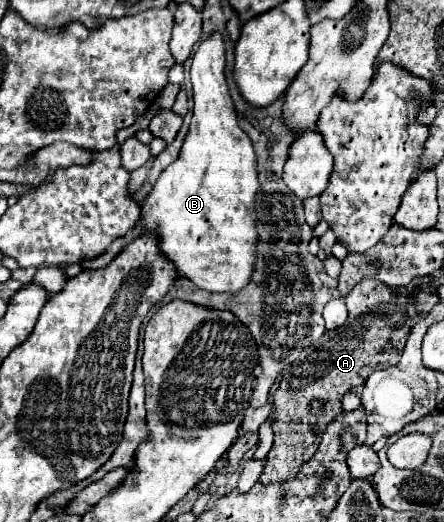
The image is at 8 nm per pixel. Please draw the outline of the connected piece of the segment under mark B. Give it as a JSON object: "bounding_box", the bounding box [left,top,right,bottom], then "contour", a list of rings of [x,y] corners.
{"bounding_box":[138,31,260,293],"contour":[[[216,31],[216,35],[208,35],[208,39],[200,43],[192,59],[190,77],[194,89],[194,115],[182,151],[178,159],[162,171],[152,193],[142,201],[142,219],[138,223],[142,231],[158,231],[162,253],[172,259],[180,275],[188,277],[192,283],[212,293],[236,293],[250,283],[256,265],[256,243],[260,241],[256,235],[256,195],[260,191],[256,153],[252,141],[238,125],[230,87],[224,79],[224,63],[224,37],[220,35],[220,31]]]}

